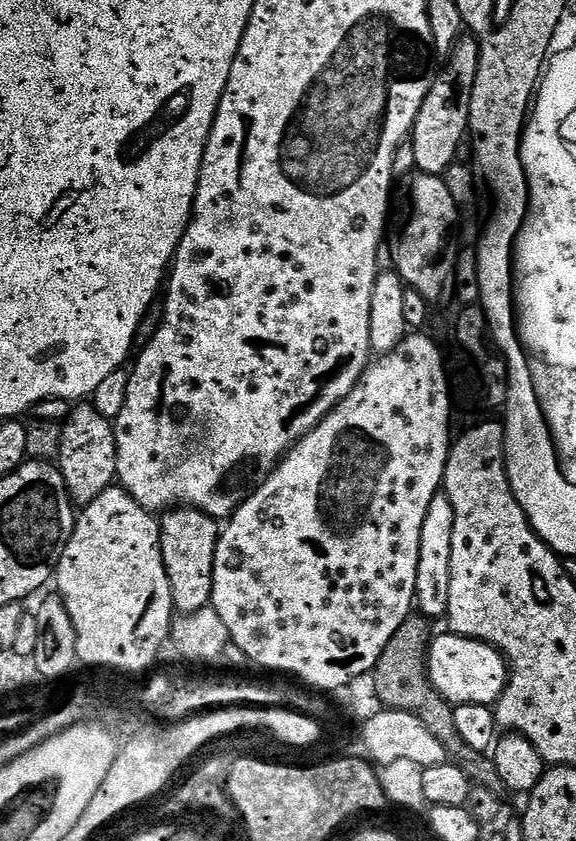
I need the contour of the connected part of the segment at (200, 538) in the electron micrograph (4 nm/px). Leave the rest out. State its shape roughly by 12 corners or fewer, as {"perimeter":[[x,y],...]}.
{"perimeter":[[183,506],[159,521],[172,607],[212,602],[221,525]]}

